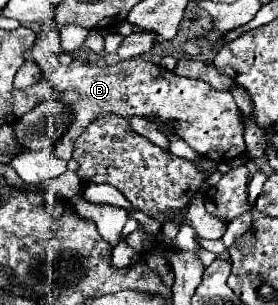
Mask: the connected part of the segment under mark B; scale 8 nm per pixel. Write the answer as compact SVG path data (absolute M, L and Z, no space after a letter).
M50 56L50 60L38 64L42 66L42 74L60 92L60 100L68 104L68 112L74 118L68 134L54 148L56 156L62 160L72 158L76 138L94 120L98 120L98 114L116 114L122 118L138 116L148 122L158 120L162 124L160 130L180 134L180 138L190 148L214 162L232 162L246 152L244 122L230 90L214 90L212 86L208 86L208 82L178 76L142 58L122 60L106 68L90 66L78 56L74 56L70 66L62 66L56 56Z

